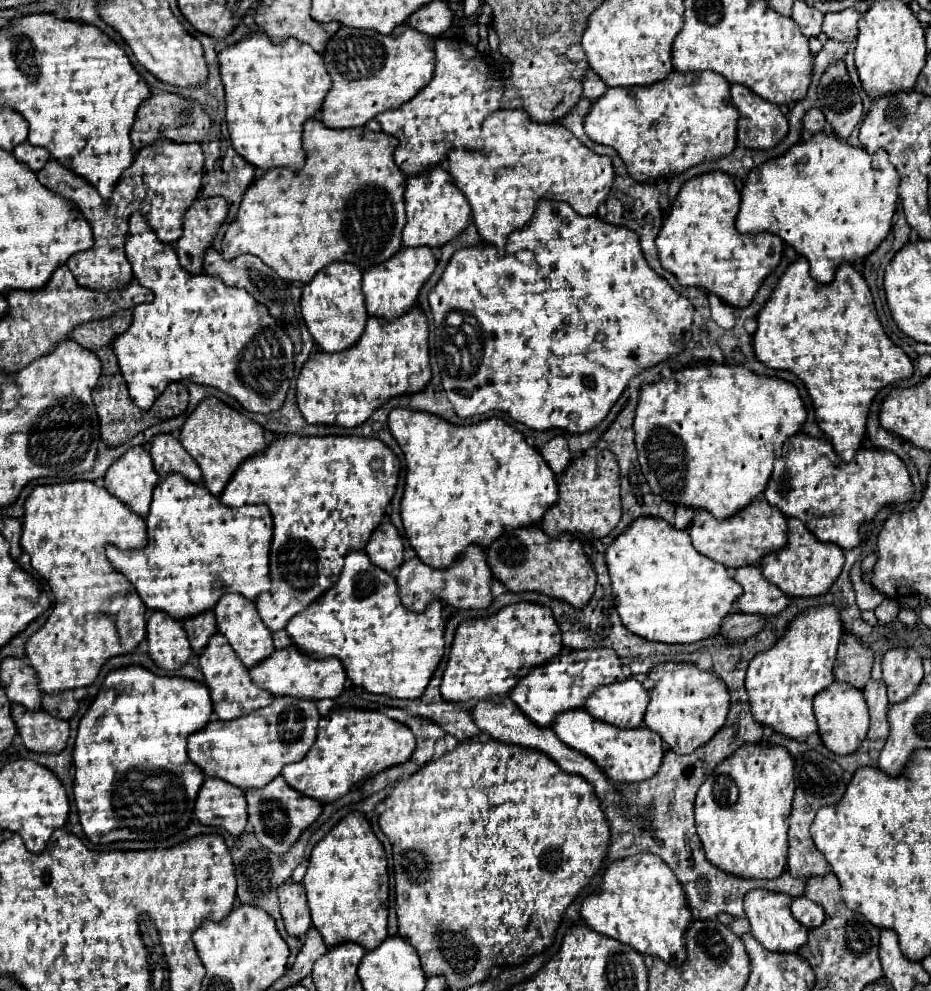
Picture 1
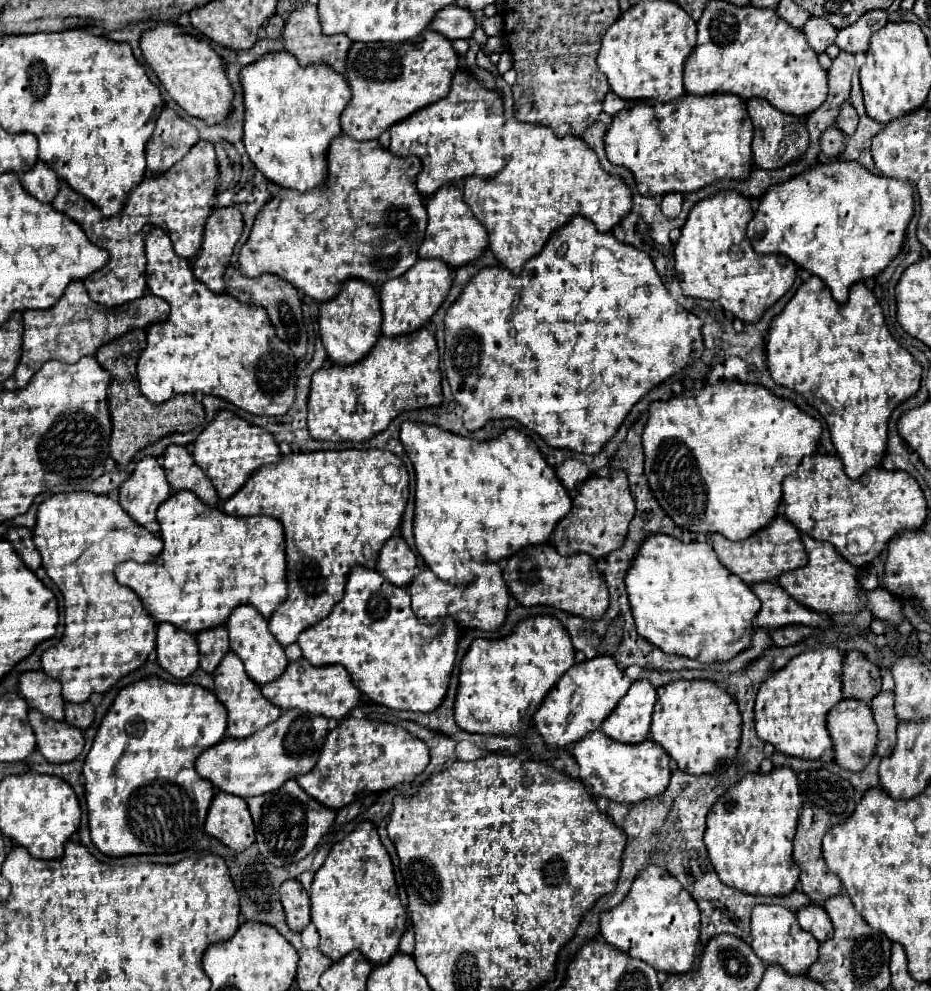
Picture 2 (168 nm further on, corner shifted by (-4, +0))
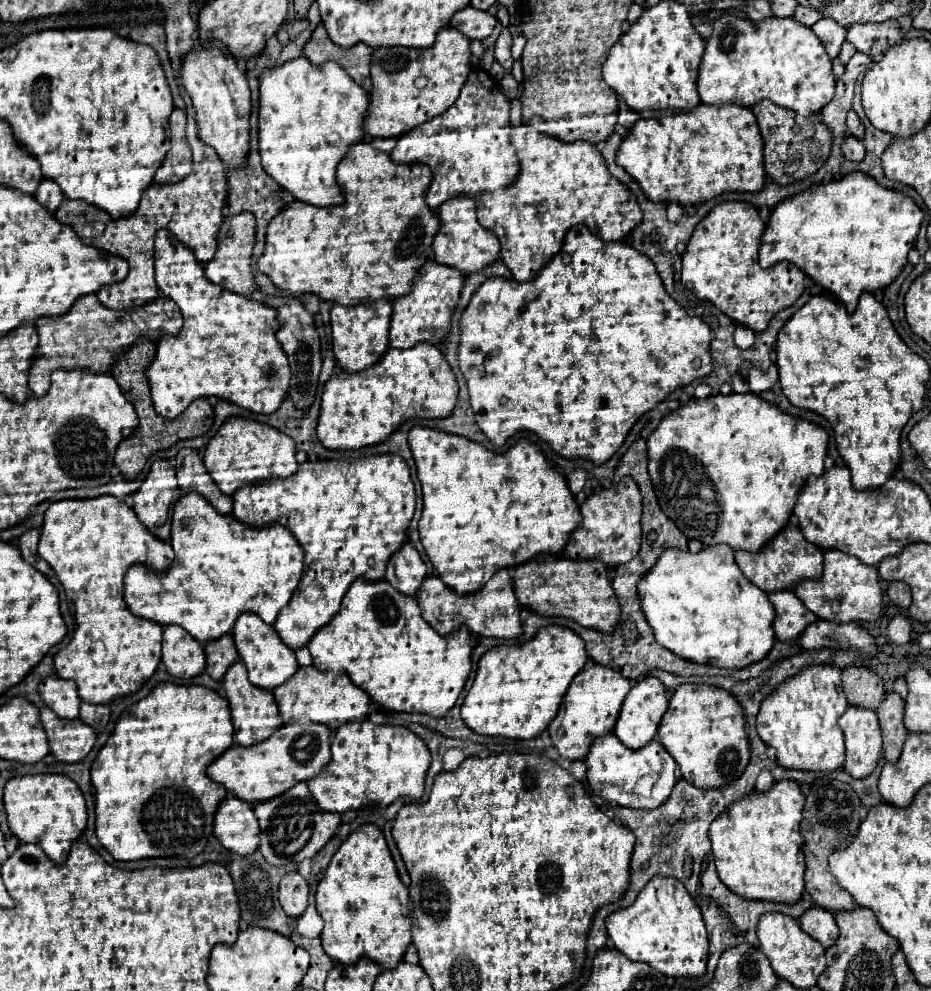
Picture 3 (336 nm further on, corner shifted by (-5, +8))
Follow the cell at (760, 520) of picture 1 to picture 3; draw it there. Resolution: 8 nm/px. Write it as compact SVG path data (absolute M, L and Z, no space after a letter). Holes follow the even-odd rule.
M787 523L763 549L757 553L735 551L735 559L743 575L763 591L793 589L799 579L819 579L823 571L823 551L817 545L805 541L801 529L795 523Z

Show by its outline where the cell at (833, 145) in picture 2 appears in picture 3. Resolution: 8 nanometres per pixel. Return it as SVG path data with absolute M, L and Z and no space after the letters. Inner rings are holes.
M845 135L845 137L843 137L841 147L843 147L843 157L847 157L847 159L851 159L851 161L861 161L863 155L865 155L863 143L861 143L859 139L853 139L851 135Z

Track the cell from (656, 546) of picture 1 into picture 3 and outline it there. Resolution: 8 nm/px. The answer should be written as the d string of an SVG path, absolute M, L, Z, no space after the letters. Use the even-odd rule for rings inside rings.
M713 545L713 547L705 547L697 553L691 553L689 549L665 549L657 561L657 565L653 565L653 569L649 569L649 573L645 577L641 577L639 581L639 601L641 601L641 611L645 613L645 619L649 621L649 627L653 629L653 635L655 635L655 641L659 645L663 645L665 649L673 651L677 657L683 657L683 659L691 659L695 663L713 663L717 667L747 667L759 659L763 659L769 649L773 647L773 641L775 641L775 633L773 633L773 617L775 617L775 609L771 605L771 601L767 599L767 593L757 589L743 573L741 569L737 567L735 559L733 559L733 549L729 545Z

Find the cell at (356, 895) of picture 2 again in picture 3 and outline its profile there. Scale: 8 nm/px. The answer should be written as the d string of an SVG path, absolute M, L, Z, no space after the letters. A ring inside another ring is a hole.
M375 823L361 825L341 843L317 885L315 907L325 921L321 945L331 959L351 965L367 957L383 969L393 969L403 959L411 943L409 895Z

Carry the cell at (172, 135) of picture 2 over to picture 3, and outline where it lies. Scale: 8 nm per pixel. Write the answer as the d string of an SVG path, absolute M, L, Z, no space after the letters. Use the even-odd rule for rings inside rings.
M175 109L169 117L171 149L155 173L155 183L177 183L191 171L191 149L185 139L185 113Z

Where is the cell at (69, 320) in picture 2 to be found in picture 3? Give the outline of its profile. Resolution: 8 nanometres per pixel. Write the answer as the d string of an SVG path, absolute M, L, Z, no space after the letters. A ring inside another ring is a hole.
M91 293L79 297L73 307L61 317L39 317L35 329L39 333L37 355L29 369L29 389L41 397L49 389L49 377L55 369L89 369L97 373L109 373L109 367L117 353L123 353L141 335L157 341L163 333L179 333L183 323L179 307L167 299L157 297L131 311L113 311L101 305L101 301Z

